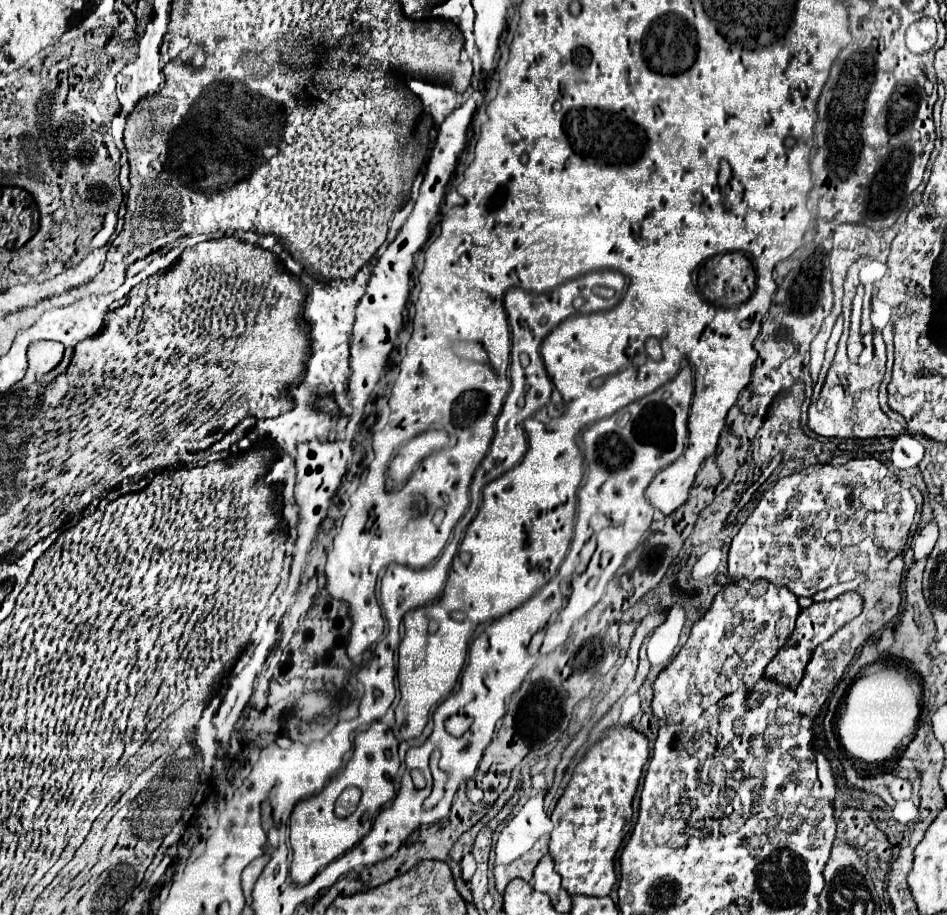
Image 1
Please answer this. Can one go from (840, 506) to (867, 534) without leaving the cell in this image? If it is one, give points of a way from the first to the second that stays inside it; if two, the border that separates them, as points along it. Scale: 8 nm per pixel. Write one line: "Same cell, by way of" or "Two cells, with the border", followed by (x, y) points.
Same cell, by way of (844, 527)

